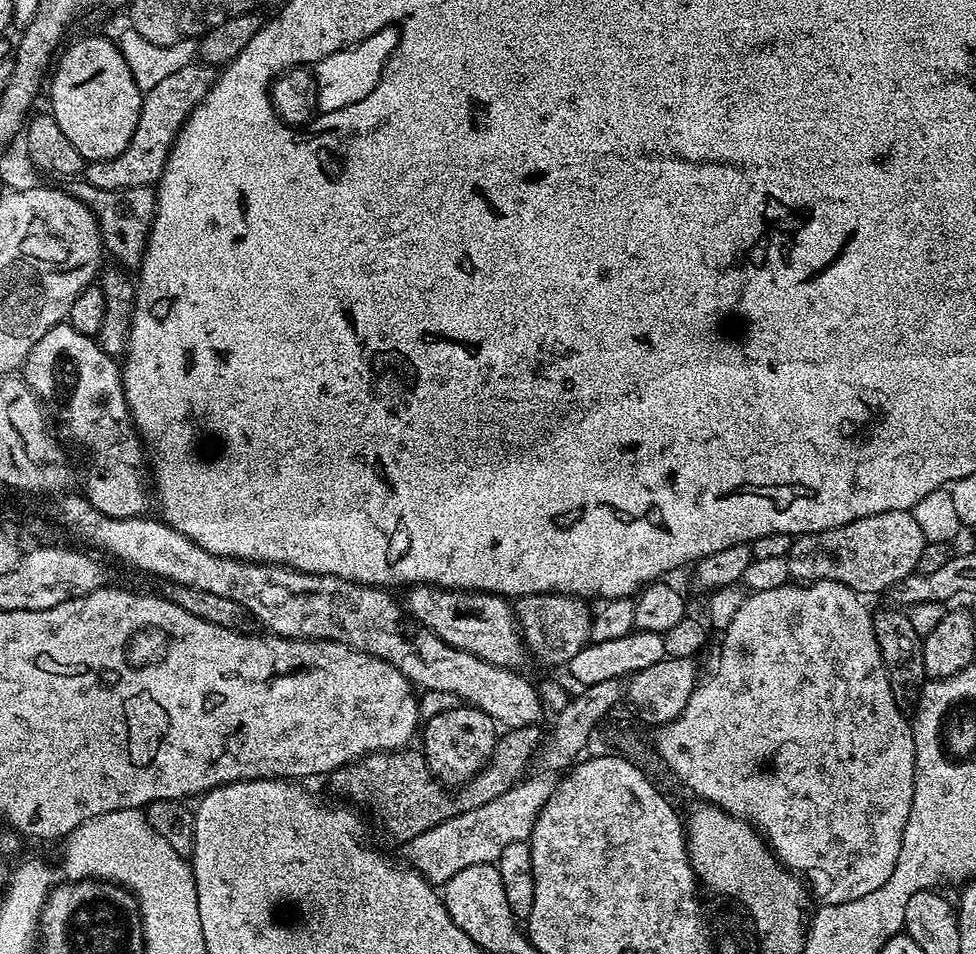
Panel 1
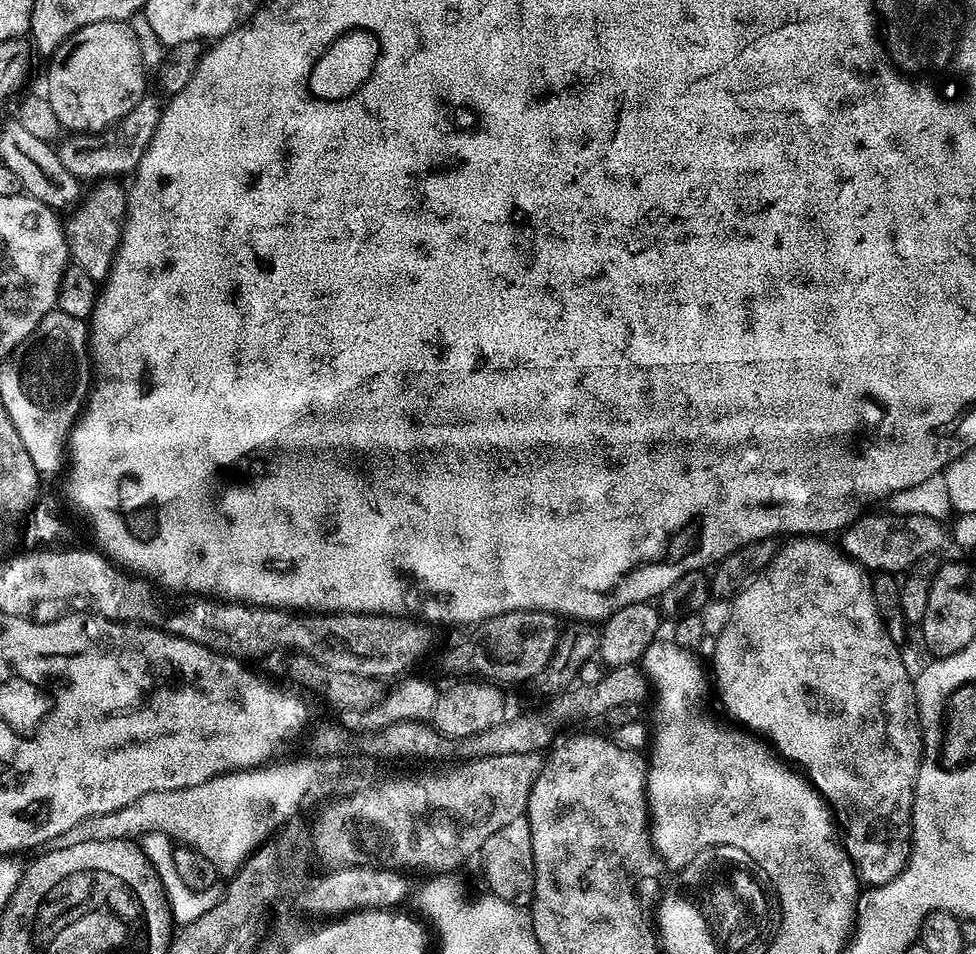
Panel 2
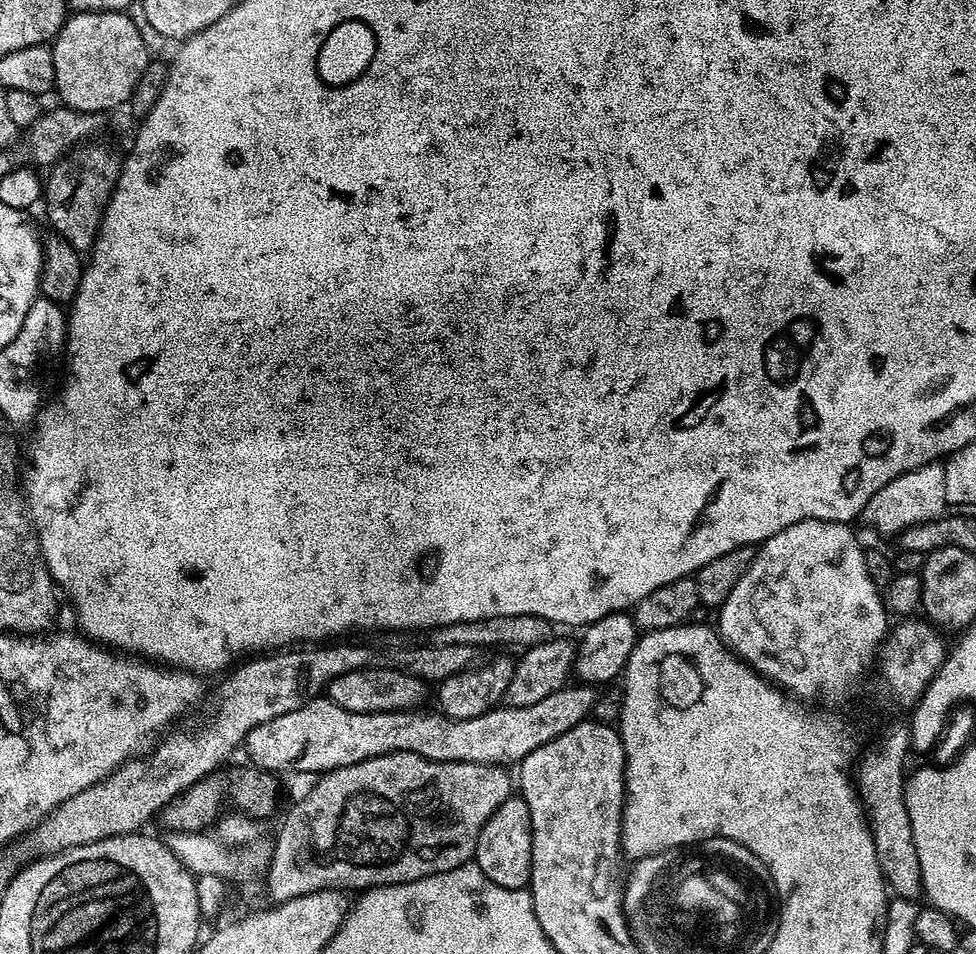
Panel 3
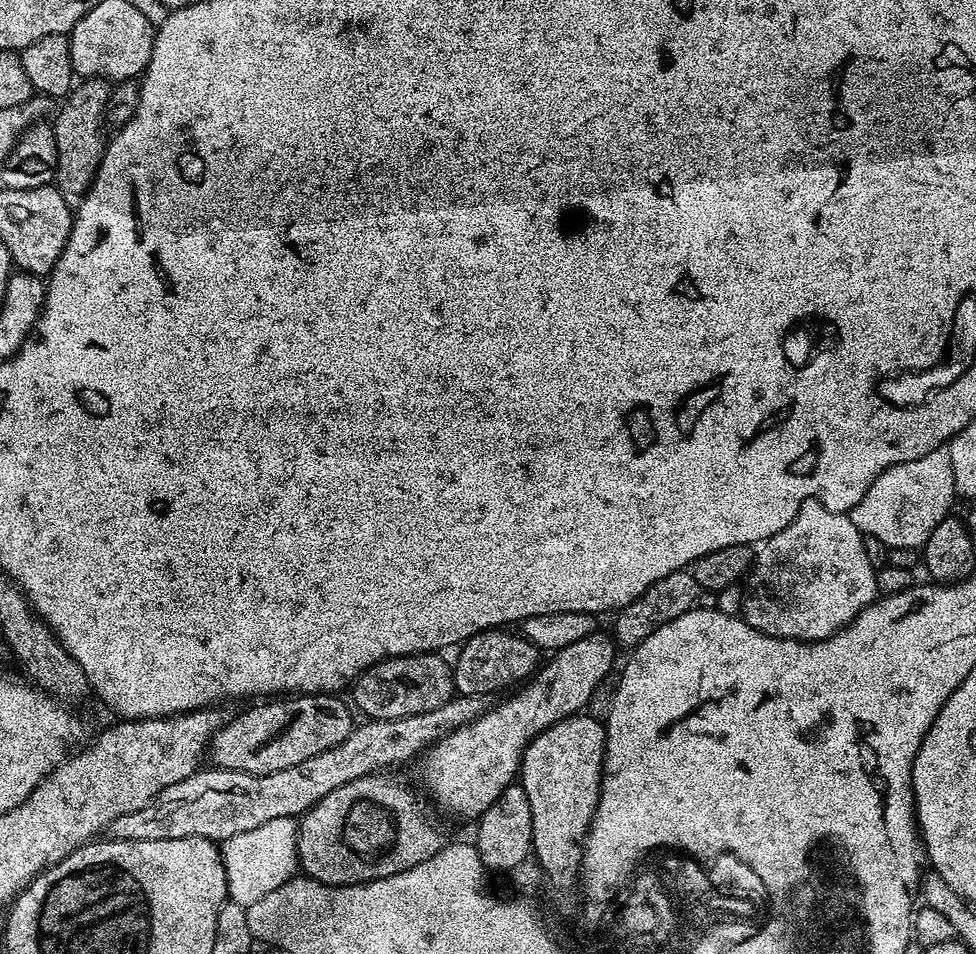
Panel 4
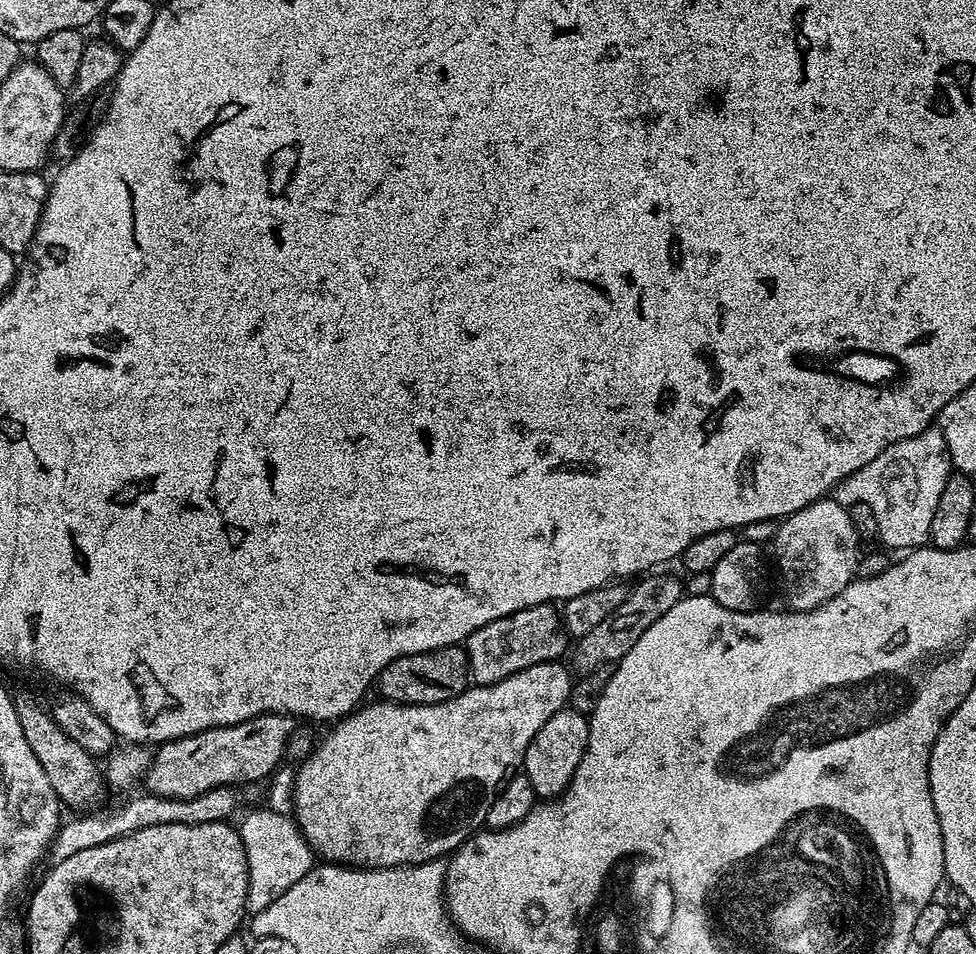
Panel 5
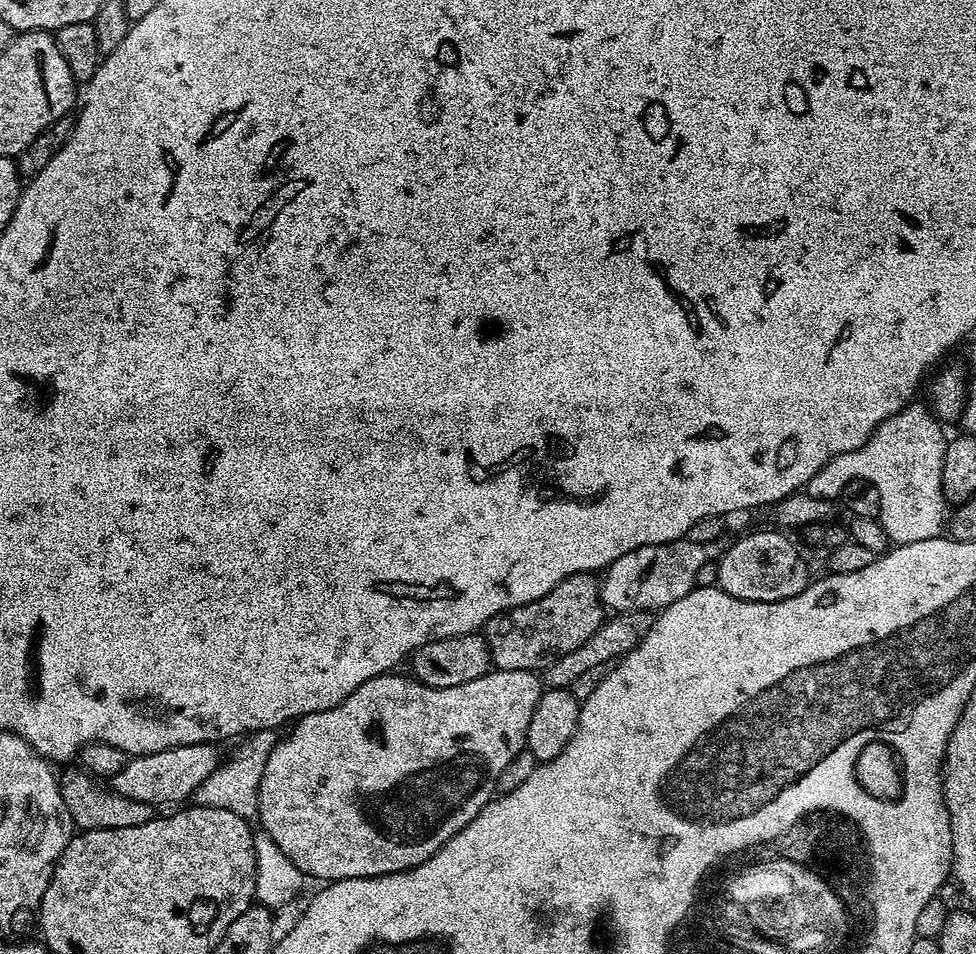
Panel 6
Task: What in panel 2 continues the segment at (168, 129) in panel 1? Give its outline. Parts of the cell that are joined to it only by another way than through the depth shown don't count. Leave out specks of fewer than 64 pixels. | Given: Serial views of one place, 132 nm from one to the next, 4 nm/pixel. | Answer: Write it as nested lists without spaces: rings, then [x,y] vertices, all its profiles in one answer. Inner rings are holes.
[[[145,94],[140,104],[130,110],[118,123],[99,134],[72,134],[61,139],[58,151],[62,158],[62,166],[70,170],[70,174],[80,177],[81,181],[103,182],[109,178],[121,178],[135,173],[142,154],[146,154],[146,146],[150,146],[150,138],[154,138],[154,130],[160,121],[162,100]]]

